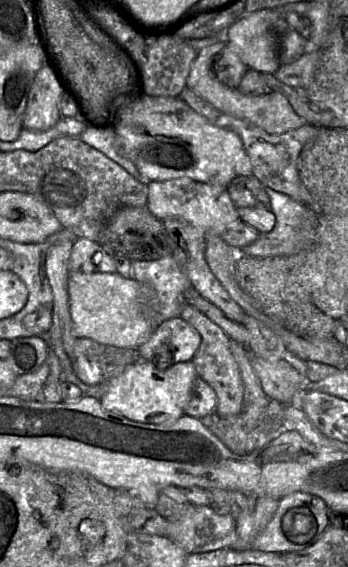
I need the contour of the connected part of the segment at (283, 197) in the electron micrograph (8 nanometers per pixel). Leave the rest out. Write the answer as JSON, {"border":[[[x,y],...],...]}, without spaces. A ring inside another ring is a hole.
{"border":[[[265,187],[270,198],[271,211],[276,217],[274,228],[267,233],[260,233],[259,237],[251,244],[243,248],[232,247],[236,260],[242,256],[268,257],[286,255],[301,250],[315,239],[314,228],[316,223],[316,212],[309,206],[297,202],[290,196]]]}

